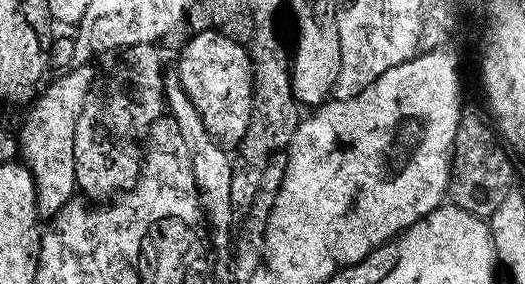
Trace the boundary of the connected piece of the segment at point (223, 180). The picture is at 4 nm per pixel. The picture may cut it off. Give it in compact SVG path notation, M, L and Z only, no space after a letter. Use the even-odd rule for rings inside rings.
M170 71L164 77L166 83L166 104L168 115L176 119L180 127L180 135L184 135L184 143L188 146L188 155L192 159L192 175L198 188L198 202L202 204L203 214L212 234L212 249L220 260L229 262L232 257L232 234L230 221L234 217L232 211L232 157L225 148L215 141L214 136L204 127L204 119L200 119L200 111L188 99L184 87L180 83L177 72Z

